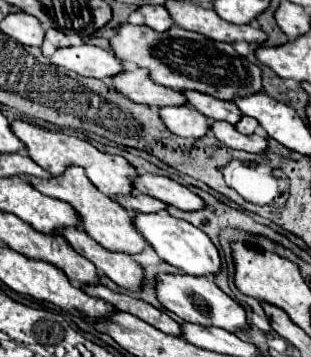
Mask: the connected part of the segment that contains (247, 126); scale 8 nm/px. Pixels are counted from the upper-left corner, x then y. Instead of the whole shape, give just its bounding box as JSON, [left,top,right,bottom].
[235,116,257,134]

